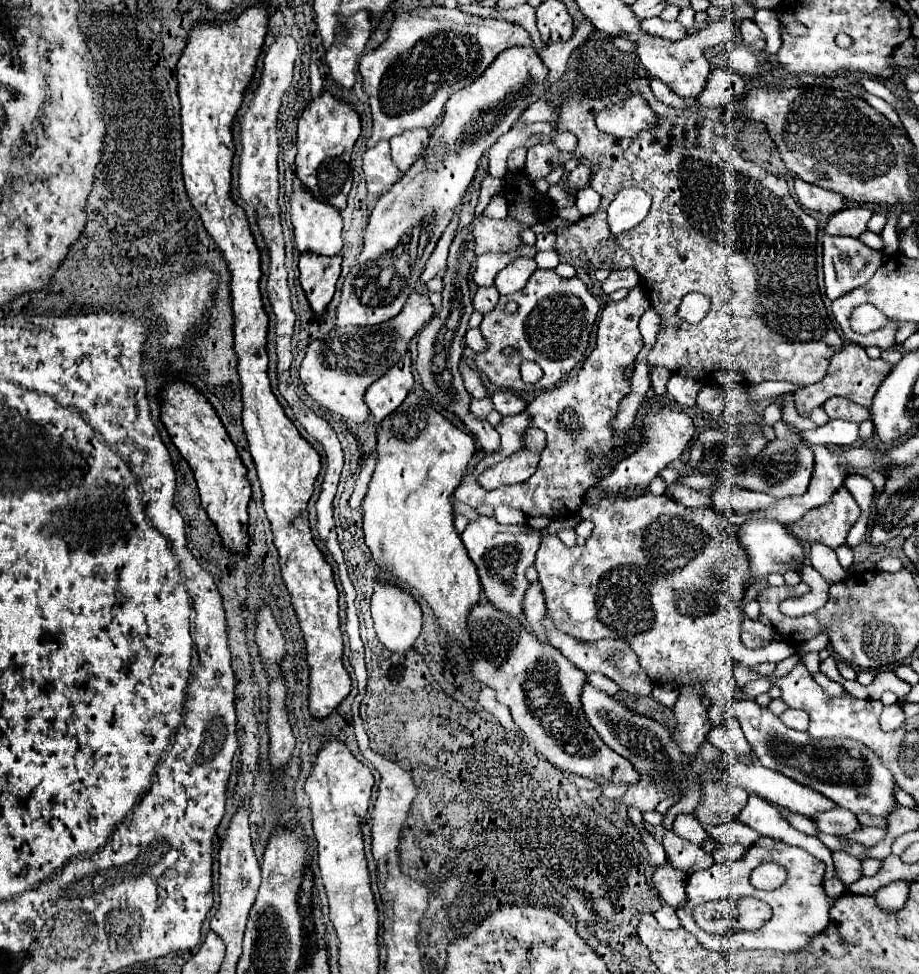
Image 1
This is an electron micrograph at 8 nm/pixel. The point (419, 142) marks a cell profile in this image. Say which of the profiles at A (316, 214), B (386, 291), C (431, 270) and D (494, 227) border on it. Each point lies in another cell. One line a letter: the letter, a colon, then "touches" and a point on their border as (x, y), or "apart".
A: apart
B: touches (422, 154)
C: apart
D: apart

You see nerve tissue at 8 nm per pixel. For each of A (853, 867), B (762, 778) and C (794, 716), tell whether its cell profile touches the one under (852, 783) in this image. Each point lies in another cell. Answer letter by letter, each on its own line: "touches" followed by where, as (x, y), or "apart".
A: apart
B: touches (798, 782)
C: touches (789, 726)

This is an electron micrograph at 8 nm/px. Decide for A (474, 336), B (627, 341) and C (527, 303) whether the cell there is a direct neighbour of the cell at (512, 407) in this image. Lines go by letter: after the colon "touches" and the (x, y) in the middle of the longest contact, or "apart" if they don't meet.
A: apart
B: touches (518, 413)
C: touches (506, 389)

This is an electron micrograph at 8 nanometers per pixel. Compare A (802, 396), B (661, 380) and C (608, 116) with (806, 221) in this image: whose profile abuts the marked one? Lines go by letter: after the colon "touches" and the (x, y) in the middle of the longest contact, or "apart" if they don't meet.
A: touches (828, 366)
B: touches (662, 366)
C: touches (628, 137)

